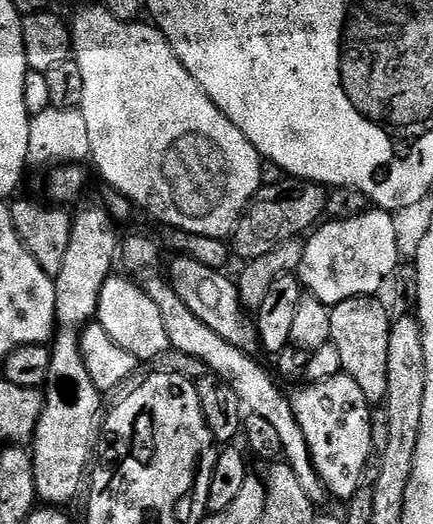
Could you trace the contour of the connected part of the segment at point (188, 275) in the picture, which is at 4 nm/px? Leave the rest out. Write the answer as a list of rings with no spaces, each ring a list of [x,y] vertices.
[[[179,254],[174,259],[165,276],[177,298],[181,298],[181,302],[185,302],[185,306],[189,306],[189,310],[193,310],[193,314],[197,314],[197,318],[201,318],[201,322],[213,330],[213,334],[221,334],[225,342],[237,346],[243,352],[258,353],[261,348],[259,329],[243,307],[236,281],[231,276],[223,276],[227,274],[220,269],[205,266],[188,256]]]

